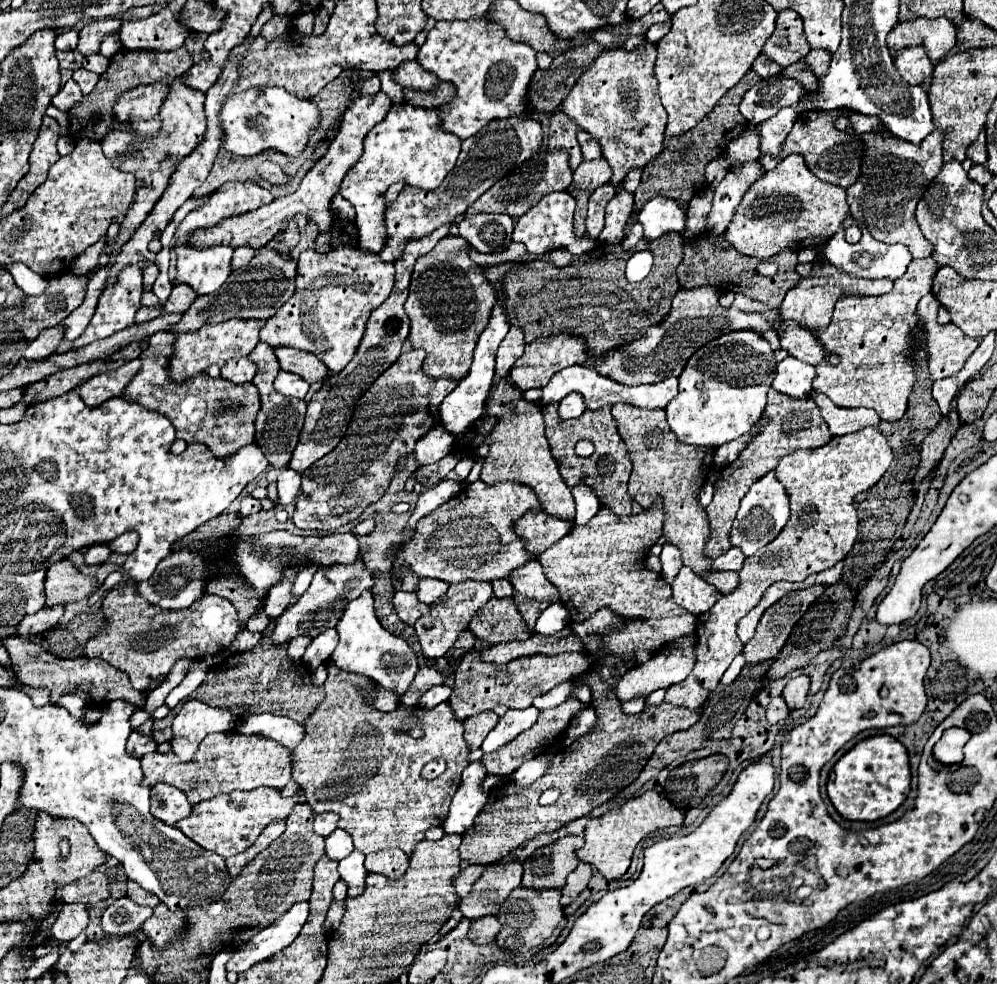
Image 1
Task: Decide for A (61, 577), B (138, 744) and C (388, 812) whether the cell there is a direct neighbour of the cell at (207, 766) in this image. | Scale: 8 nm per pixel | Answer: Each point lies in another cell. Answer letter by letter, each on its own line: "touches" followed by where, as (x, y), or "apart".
A: apart
B: touches (148, 753)
C: touches (291, 764)

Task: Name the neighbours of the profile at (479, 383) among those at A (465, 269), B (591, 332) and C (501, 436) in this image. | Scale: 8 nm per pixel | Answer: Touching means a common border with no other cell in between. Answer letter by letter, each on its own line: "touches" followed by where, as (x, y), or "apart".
A: touches (478, 339)
B: touches (503, 311)
C: touches (481, 414)

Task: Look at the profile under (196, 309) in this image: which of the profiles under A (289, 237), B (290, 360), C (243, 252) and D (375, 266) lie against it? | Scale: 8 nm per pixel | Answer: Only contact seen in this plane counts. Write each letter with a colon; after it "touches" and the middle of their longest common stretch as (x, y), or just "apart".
A: touches (277, 250)
B: apart
C: touches (246, 263)
D: touches (289, 296)

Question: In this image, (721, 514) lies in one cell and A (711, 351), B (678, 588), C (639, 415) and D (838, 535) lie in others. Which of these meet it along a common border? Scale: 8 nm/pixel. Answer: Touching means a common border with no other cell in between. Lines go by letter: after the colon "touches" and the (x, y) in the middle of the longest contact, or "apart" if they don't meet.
A: touches (765, 404)
B: apart
C: touches (709, 535)
D: touches (802, 448)

